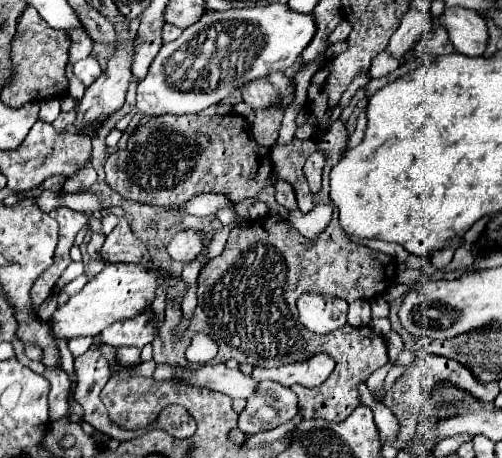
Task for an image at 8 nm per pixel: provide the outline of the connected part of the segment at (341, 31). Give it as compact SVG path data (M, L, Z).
M341 19L341 23L339 23L339 25L335 27L335 31L329 35L329 39L327 39L327 47L331 47L333 43L337 43L337 41L341 41L341 39L347 39L349 33L351 33L351 25L349 25L349 21L347 21L347 19Z

